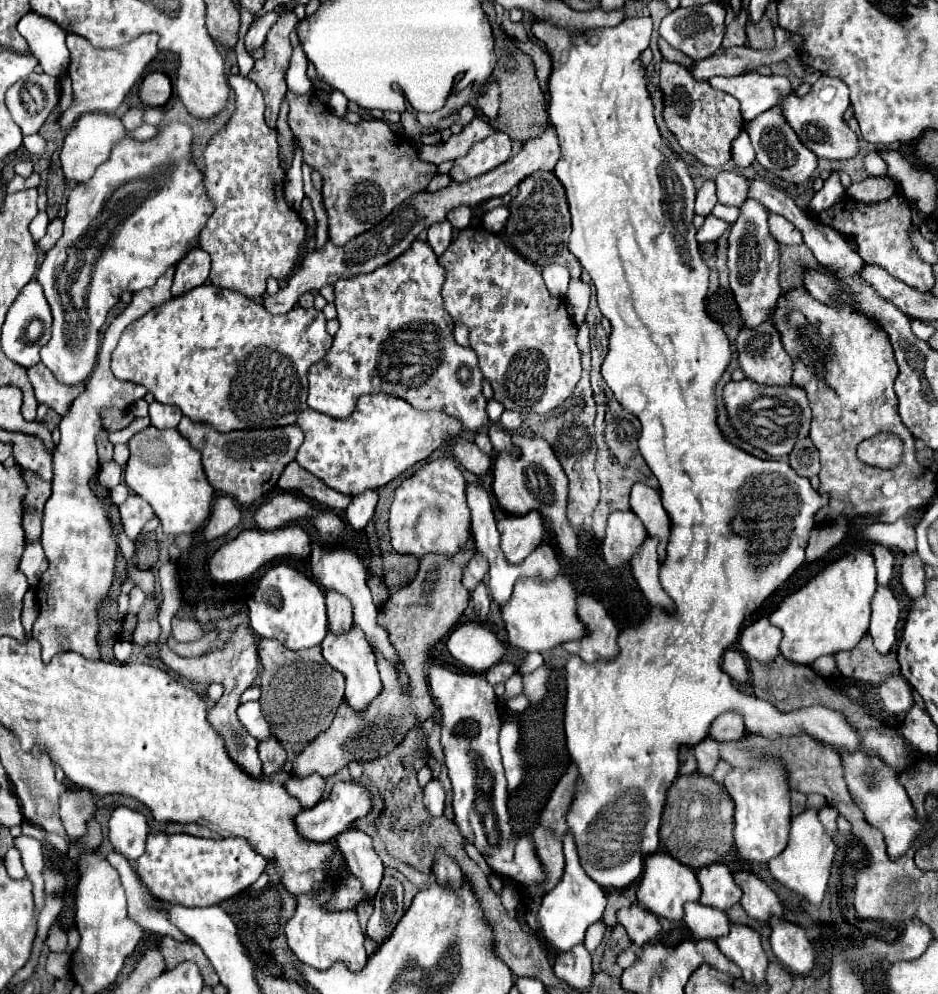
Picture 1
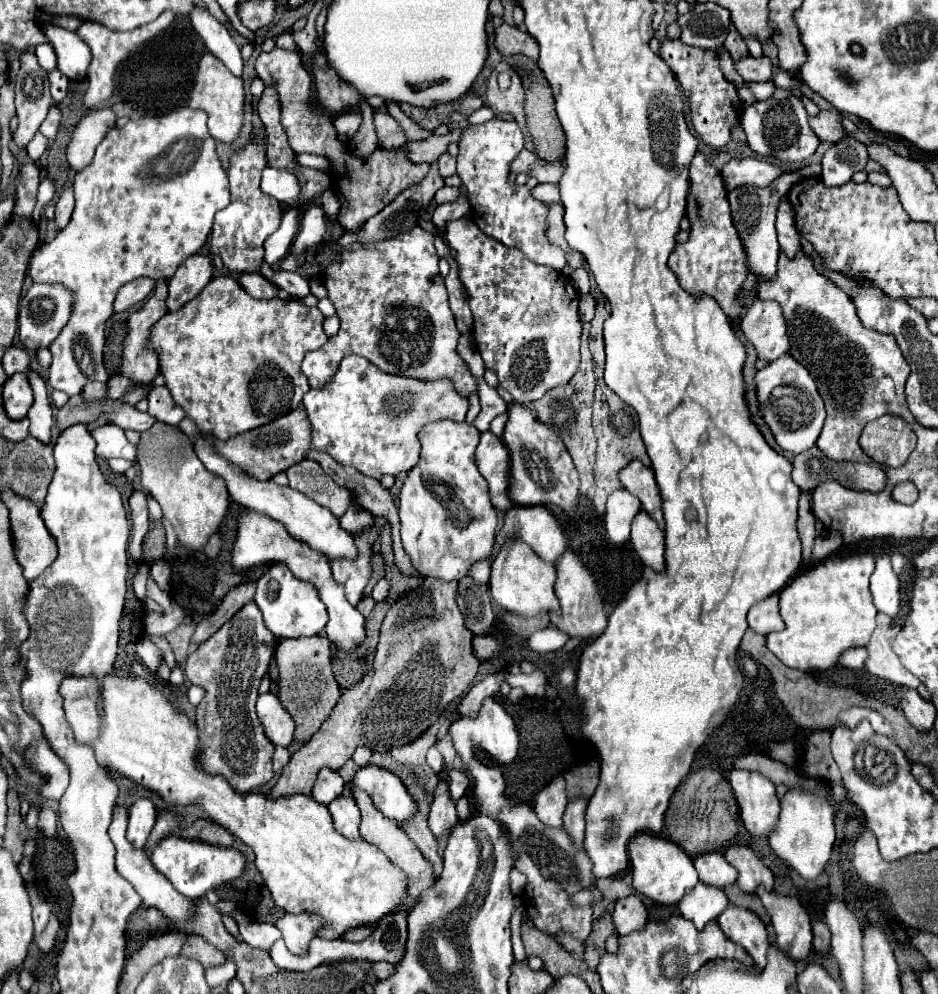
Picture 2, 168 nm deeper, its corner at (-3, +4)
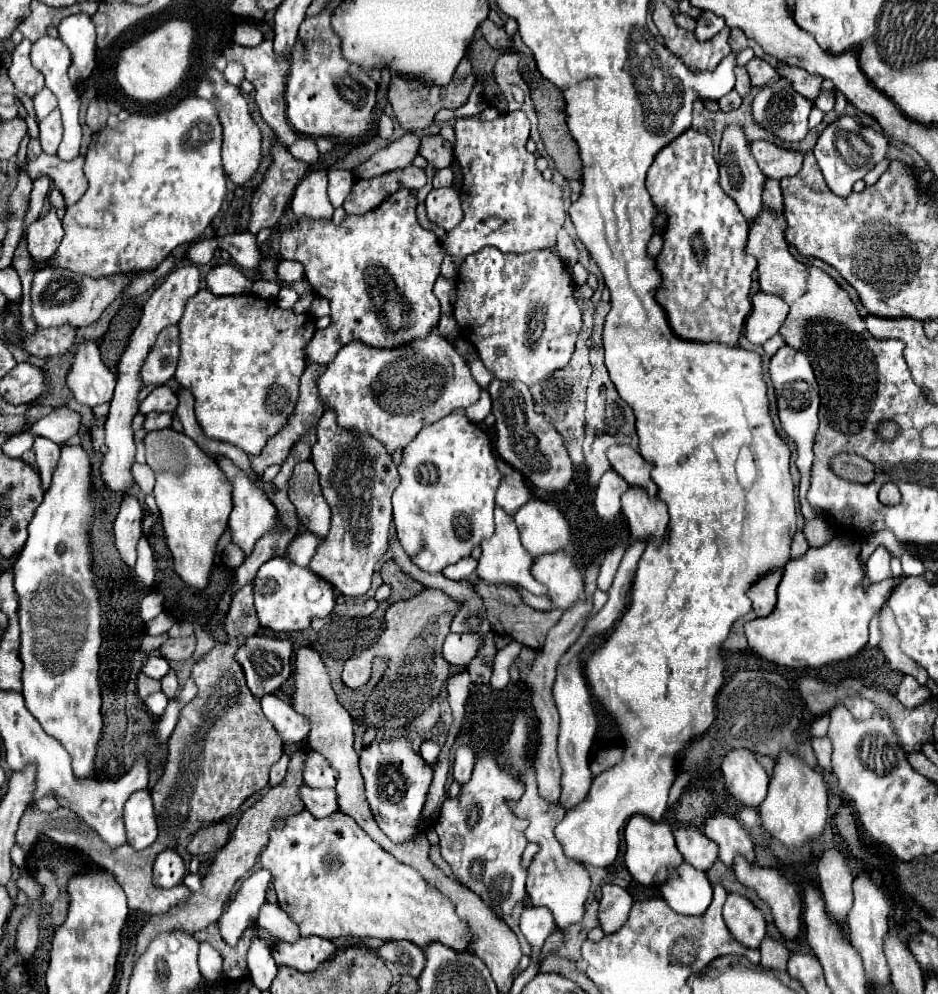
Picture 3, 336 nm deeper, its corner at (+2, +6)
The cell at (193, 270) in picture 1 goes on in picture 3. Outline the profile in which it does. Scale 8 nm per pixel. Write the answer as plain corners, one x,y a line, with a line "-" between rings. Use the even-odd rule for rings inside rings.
189,264
189,266
179,266
177,270
173,270
165,278
165,282
147,300
147,304
143,308
143,316
139,320
139,326
133,330
131,342
129,342
125,354
121,356
121,360
117,364
117,386
115,386
115,394
113,394
113,400
111,400
109,416
107,416
105,426
103,426
105,428
107,452
103,454
103,460
101,460
101,466
99,466
99,478
101,478
103,486
113,494
125,496
127,490
135,484
135,480
131,476
131,466
135,462
135,442
133,442
131,420
139,412
139,390
143,388
143,380
141,380
139,372
141,372
141,368
145,364
145,358
151,352
159,332
181,320
187,300
193,294
197,294
199,286
201,286
201,276
199,276
197,266

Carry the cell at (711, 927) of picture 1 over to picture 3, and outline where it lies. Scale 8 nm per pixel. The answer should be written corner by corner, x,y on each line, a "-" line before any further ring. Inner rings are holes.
681,862
679,866
669,870
669,876
659,886
659,892
675,912
691,916
703,914
713,898
707,874
687,862

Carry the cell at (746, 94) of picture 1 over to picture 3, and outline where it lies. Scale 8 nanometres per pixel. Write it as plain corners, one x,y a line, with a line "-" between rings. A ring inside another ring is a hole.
822,91
813,103
813,106
819,108
824,113
828,113
833,110
835,100
836,96
834,92

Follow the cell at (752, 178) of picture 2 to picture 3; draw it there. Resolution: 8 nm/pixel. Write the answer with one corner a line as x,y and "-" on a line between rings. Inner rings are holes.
757,140
751,146
753,146
753,156
757,158
763,174
769,178
781,180
785,176
795,176
801,170
803,164
801,152
779,148
777,144
767,140

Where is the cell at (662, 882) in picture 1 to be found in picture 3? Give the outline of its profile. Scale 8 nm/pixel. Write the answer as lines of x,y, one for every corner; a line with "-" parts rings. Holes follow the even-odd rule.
633,816
633,818
629,818
629,822
623,830
623,836
625,836
625,866
631,872
631,876
645,886
657,886
657,884
665,882
667,866
679,866
683,862
683,858
675,846
673,832
671,832
669,824
665,824
665,822
653,822
645,816

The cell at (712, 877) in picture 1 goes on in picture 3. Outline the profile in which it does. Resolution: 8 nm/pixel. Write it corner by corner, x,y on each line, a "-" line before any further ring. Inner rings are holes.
679,826
673,830
677,848
685,862
699,870
709,870
713,862
719,858
717,856
717,844
709,840
699,828
695,830
693,826

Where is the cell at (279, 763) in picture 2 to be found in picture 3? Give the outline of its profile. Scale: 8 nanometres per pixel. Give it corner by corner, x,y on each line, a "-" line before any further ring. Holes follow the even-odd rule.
283,754
281,758
279,758
279,762
275,762
273,766
271,766
271,786
277,786
277,784
281,784
283,782
283,778
285,778
285,772
287,772
287,764
289,764
289,754

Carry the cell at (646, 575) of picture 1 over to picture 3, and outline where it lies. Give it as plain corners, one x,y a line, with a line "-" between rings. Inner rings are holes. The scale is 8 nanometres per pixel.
629,486
621,496
623,514
633,538
663,538
667,530
667,506
661,498
649,498
645,488

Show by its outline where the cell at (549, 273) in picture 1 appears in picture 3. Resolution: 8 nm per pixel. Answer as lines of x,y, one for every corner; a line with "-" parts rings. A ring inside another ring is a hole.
521,110
501,114
491,122
479,118
457,120
455,158
463,170
463,220
445,232
441,240
441,246
453,260
463,260
485,246
495,246
509,254
555,248
555,236
567,218
563,188
545,180
537,170
535,154
525,148
529,132
531,122

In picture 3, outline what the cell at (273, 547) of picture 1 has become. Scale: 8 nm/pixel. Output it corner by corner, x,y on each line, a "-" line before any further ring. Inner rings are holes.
219,456
219,458
217,458
217,464
221,466
221,470
225,472
227,480
229,480
231,486
233,486
233,512
231,512
231,516
229,516
229,528
231,528
231,532
233,532
233,542
239,544
245,554
249,554
249,552
253,550
255,542
261,538
261,534
265,534
265,532
277,528
277,520
275,520
277,510
275,510
275,506
271,506
271,502
269,502
269,498
263,494
263,490
257,488
257,486
249,480
249,476
247,476
241,468
237,468
229,458

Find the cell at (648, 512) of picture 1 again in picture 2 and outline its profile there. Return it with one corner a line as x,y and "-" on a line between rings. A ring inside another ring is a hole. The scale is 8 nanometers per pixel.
634,460
634,462
630,462
630,466
626,466
620,472
620,482
630,494
638,496
642,510
646,510
646,514
650,518
654,518
660,528
664,528
666,526
664,514
662,514
664,500
662,500
662,494
658,490
658,484
654,480
652,468
646,468
642,462

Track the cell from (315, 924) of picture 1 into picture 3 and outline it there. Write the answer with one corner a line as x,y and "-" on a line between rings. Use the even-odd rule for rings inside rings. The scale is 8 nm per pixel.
265,902
259,908
257,924
265,928
269,934
273,934
277,940
285,940
289,944
297,942
297,924
277,904

